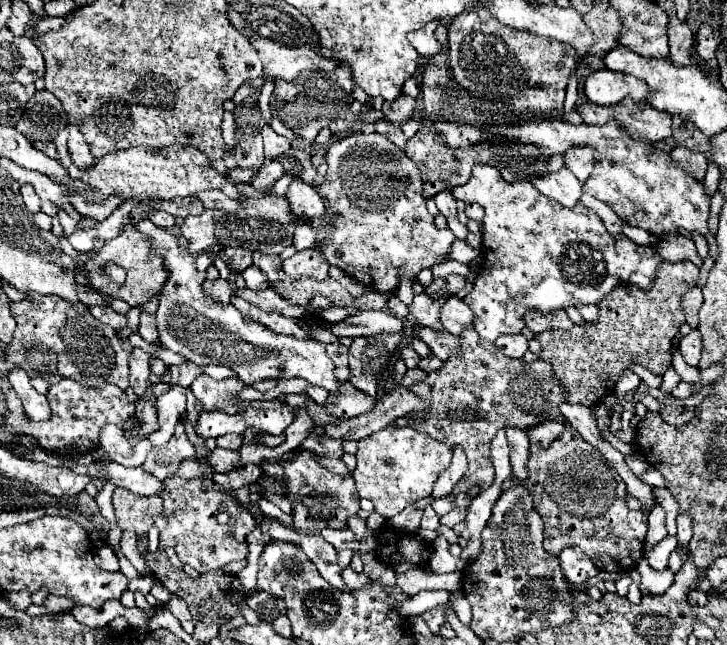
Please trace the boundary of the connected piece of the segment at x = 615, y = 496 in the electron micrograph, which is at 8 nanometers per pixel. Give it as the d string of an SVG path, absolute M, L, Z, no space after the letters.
M566 425L562 435L548 447L530 455L528 459L528 477L524 487L530 491L534 509L544 521L544 549L550 555L560 555L566 547L580 547L598 571L612 573L630 573L634 563L644 557L644 537L648 531L648 517L642 517L640 511L630 511L626 505L626 485L618 471L606 461L606 457L580 437L580 433Z

